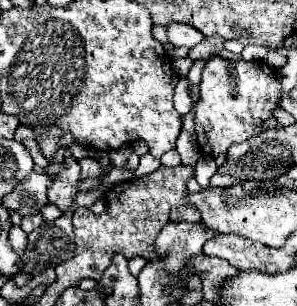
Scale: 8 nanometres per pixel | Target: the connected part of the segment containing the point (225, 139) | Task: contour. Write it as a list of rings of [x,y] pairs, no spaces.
[[[212,56],[204,68],[202,68],[202,82],[200,82],[200,102],[196,106],[196,136],[198,146],[202,152],[218,156],[226,154],[230,144],[244,142],[256,134],[260,134],[264,128],[260,126],[264,120],[272,118],[272,110],[280,104],[280,84],[276,78],[276,72],[266,62],[246,62],[246,60],[228,60],[220,56]]]

